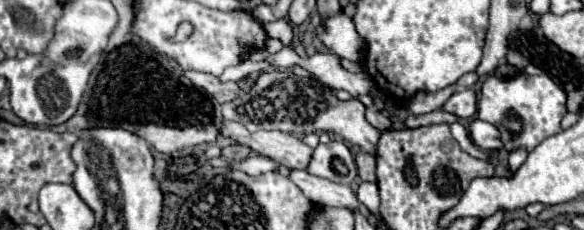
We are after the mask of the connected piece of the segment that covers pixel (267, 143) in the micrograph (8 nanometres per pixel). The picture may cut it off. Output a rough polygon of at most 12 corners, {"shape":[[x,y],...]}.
{"shape":[[224,121],[224,137],[288,169],[306,169],[314,149],[282,131],[246,131]]}

